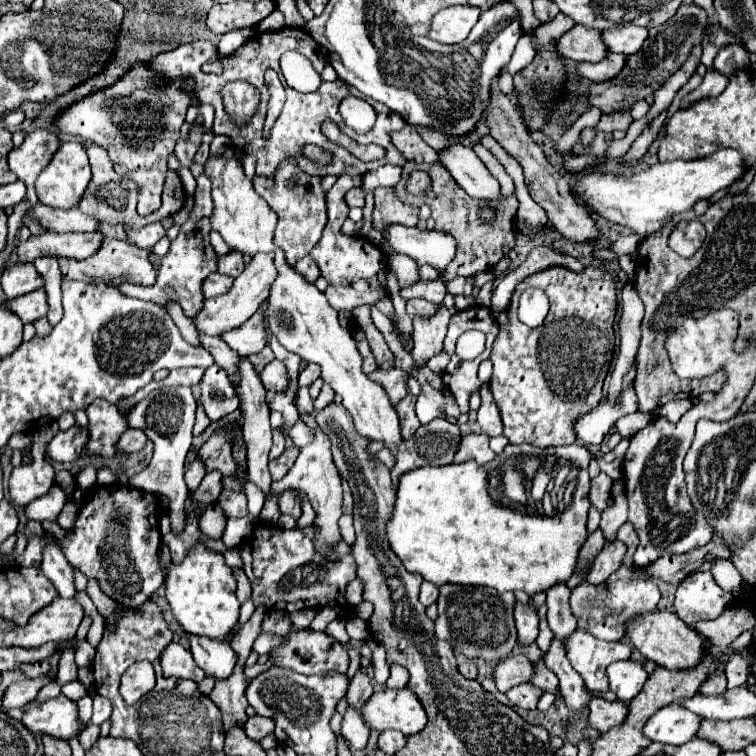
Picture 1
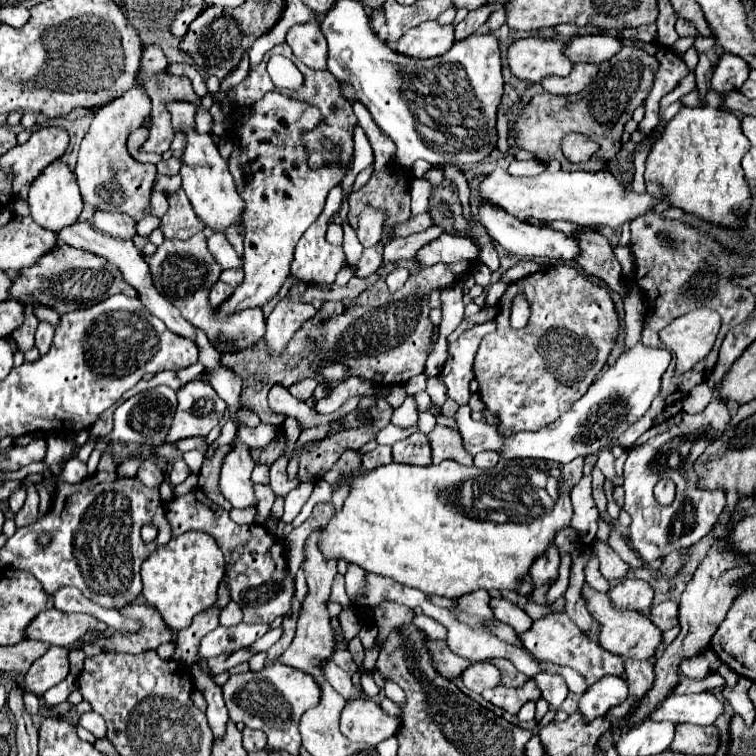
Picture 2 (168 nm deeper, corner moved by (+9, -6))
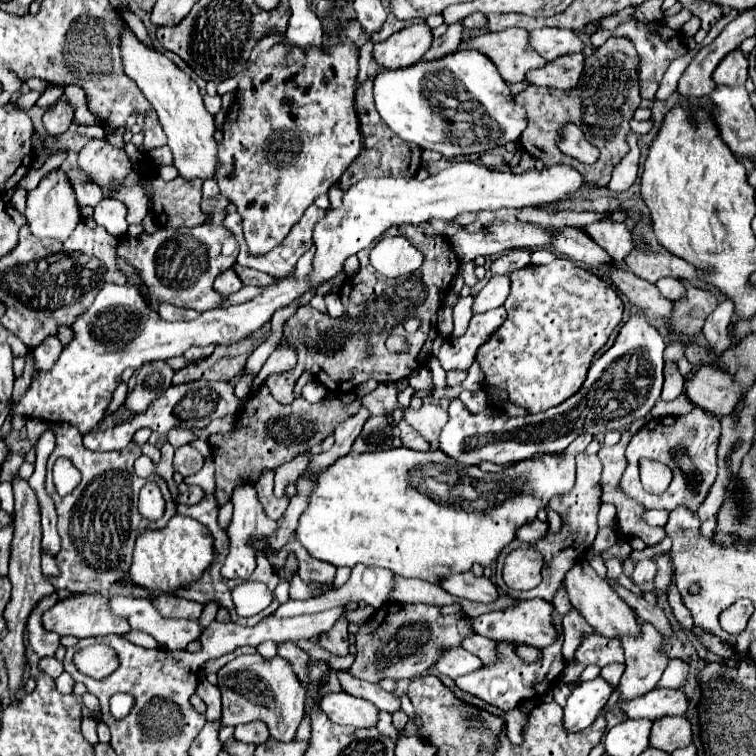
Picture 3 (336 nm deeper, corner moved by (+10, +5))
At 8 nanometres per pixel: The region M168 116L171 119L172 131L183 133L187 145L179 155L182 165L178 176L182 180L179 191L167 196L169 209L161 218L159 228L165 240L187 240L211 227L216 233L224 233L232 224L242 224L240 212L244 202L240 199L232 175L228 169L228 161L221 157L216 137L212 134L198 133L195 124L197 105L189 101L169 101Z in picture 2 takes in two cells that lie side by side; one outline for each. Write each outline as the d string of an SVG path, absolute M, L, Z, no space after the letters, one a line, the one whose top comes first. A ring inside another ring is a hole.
M169 101L168 116L171 119L172 131L183 133L187 145L179 155L182 165L178 176L182 180L181 187L187 195L196 215L211 227L216 233L224 233L232 224L242 224L240 212L243 212L244 202L240 199L232 175L228 169L228 161L221 157L216 137L212 134L198 133L195 124L197 105L189 101Z
M183 188L167 196L169 209L159 228L165 240L187 240L203 232L205 223L196 215Z

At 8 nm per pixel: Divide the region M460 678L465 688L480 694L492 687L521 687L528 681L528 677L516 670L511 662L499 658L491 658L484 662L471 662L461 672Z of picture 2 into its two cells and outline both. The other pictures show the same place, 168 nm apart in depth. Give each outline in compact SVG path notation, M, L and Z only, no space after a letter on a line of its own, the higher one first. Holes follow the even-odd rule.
M491 658L488 663L491 663L500 671L499 686L516 688L523 686L528 681L528 677L525 677L521 671L516 670L516 667L512 666L511 662L499 658Z
M488 661L471 662L461 672L460 678L465 688L481 694L482 691L499 686L500 671Z

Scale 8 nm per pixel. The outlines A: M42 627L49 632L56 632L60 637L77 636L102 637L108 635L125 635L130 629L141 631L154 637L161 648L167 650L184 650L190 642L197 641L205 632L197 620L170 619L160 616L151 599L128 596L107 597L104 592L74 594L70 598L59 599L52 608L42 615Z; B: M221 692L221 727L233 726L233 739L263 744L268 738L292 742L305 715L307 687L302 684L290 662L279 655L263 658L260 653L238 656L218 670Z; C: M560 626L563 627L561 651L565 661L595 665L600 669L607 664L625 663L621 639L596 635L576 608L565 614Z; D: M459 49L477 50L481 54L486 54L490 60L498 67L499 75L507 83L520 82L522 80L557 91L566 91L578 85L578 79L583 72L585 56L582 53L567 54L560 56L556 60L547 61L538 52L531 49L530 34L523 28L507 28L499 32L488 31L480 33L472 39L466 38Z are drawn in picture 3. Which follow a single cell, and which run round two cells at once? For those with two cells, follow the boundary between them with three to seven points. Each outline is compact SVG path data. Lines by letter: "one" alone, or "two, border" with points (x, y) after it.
A: two, border (109, 598), (108, 608), (114, 614), (123, 616), (131, 628)
B: two, border (234, 726), (239, 723), (259, 719), (266, 724), (270, 736)
C: two, border (593, 633), (586, 633), (578, 642), (577, 648), (573, 653), (575, 661)
D: two, border (547, 61), (541, 67), (530, 69), (525, 74), (525, 78)

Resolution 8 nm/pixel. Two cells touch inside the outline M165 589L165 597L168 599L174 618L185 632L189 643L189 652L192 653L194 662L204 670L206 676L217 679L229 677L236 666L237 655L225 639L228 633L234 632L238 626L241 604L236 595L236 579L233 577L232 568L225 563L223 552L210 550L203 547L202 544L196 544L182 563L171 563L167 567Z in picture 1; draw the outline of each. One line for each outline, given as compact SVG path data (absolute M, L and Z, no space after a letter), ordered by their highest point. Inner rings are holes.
M196 544L182 563L167 567L165 589L171 612L184 632L224 641L238 626L241 604L236 595L237 582L223 552Z
M185 632L189 643L189 652L194 662L201 667L206 676L224 679L232 674L236 666L237 655L229 642L217 641L204 636Z

